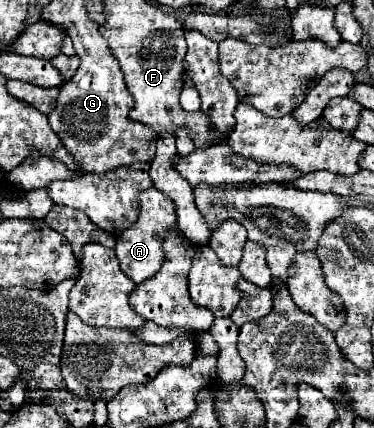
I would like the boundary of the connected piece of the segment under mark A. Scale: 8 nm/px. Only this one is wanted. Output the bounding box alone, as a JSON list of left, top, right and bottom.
[115,188,177,284]

